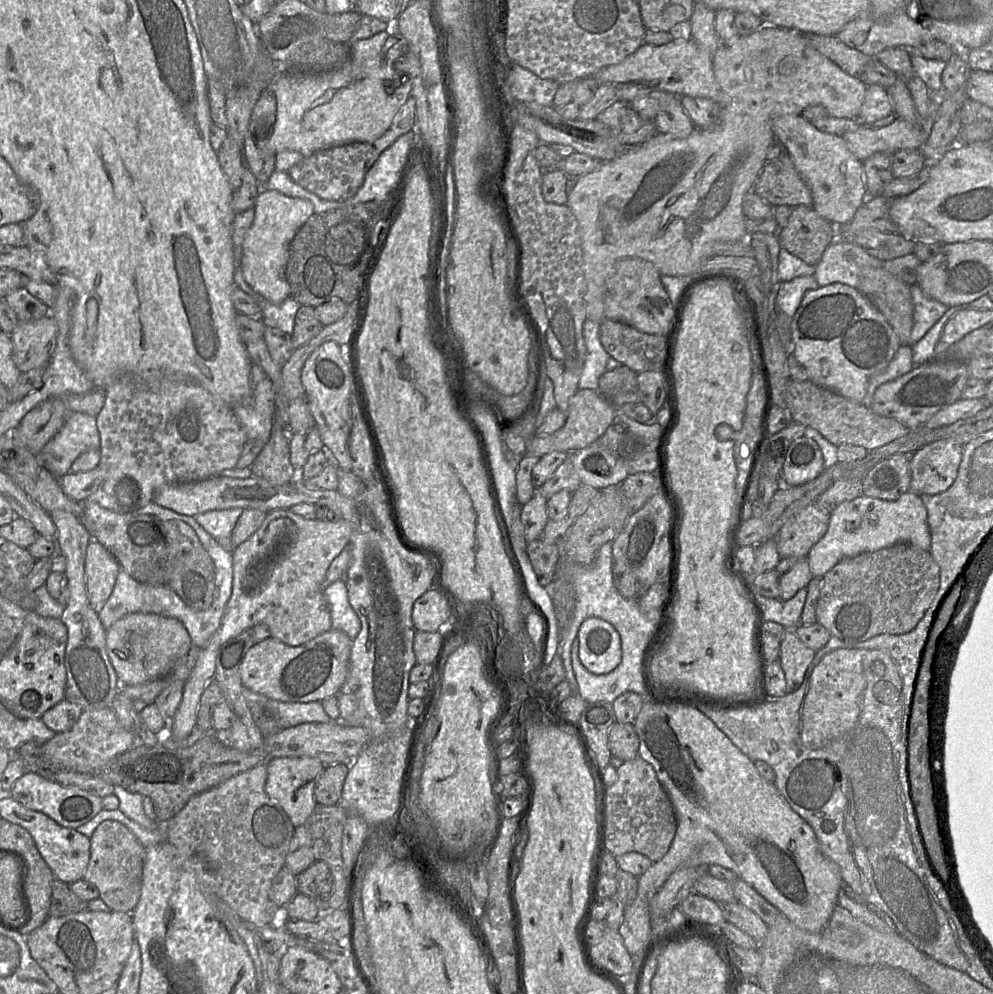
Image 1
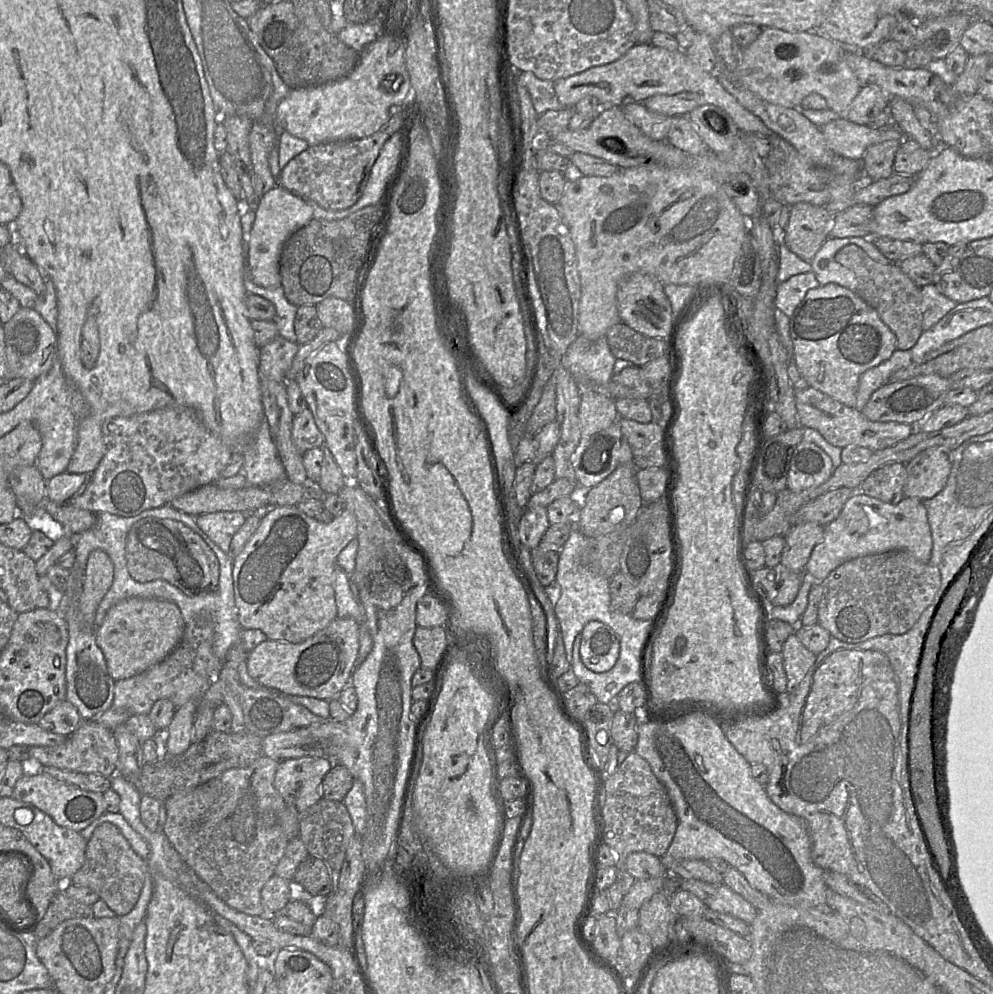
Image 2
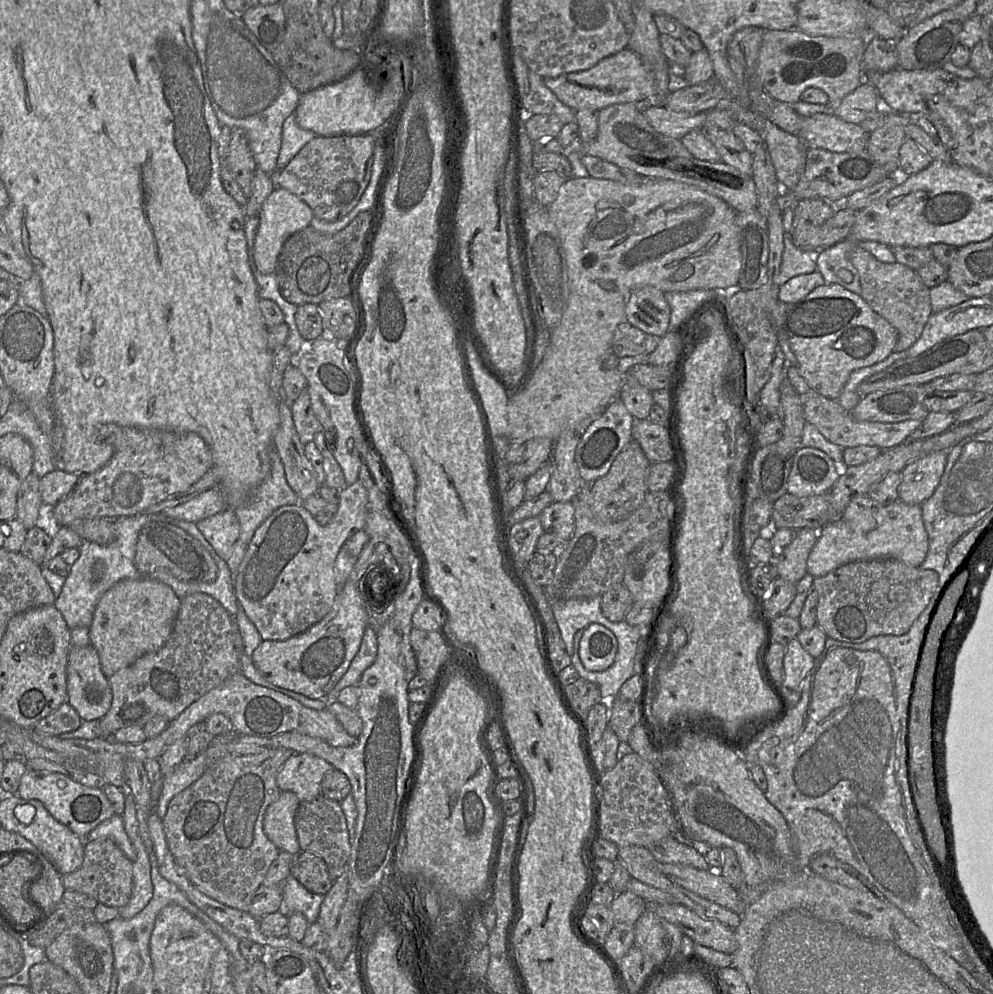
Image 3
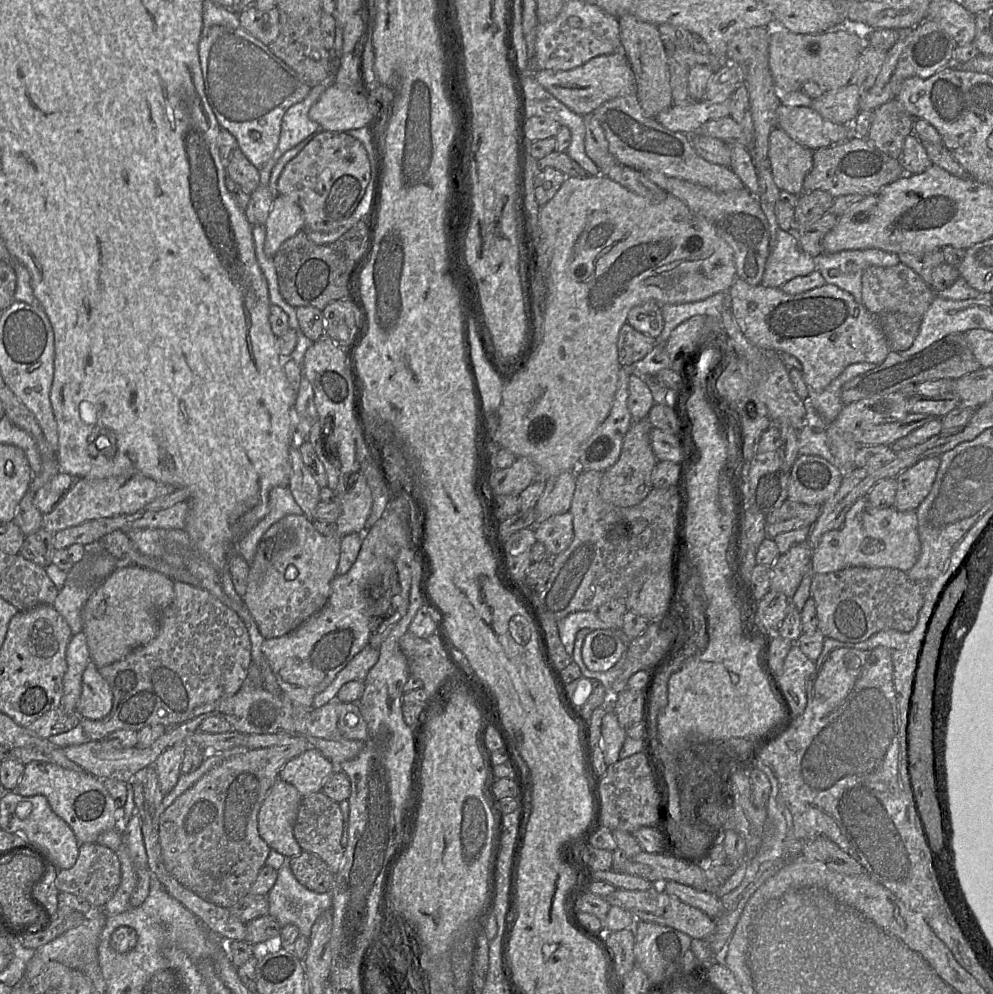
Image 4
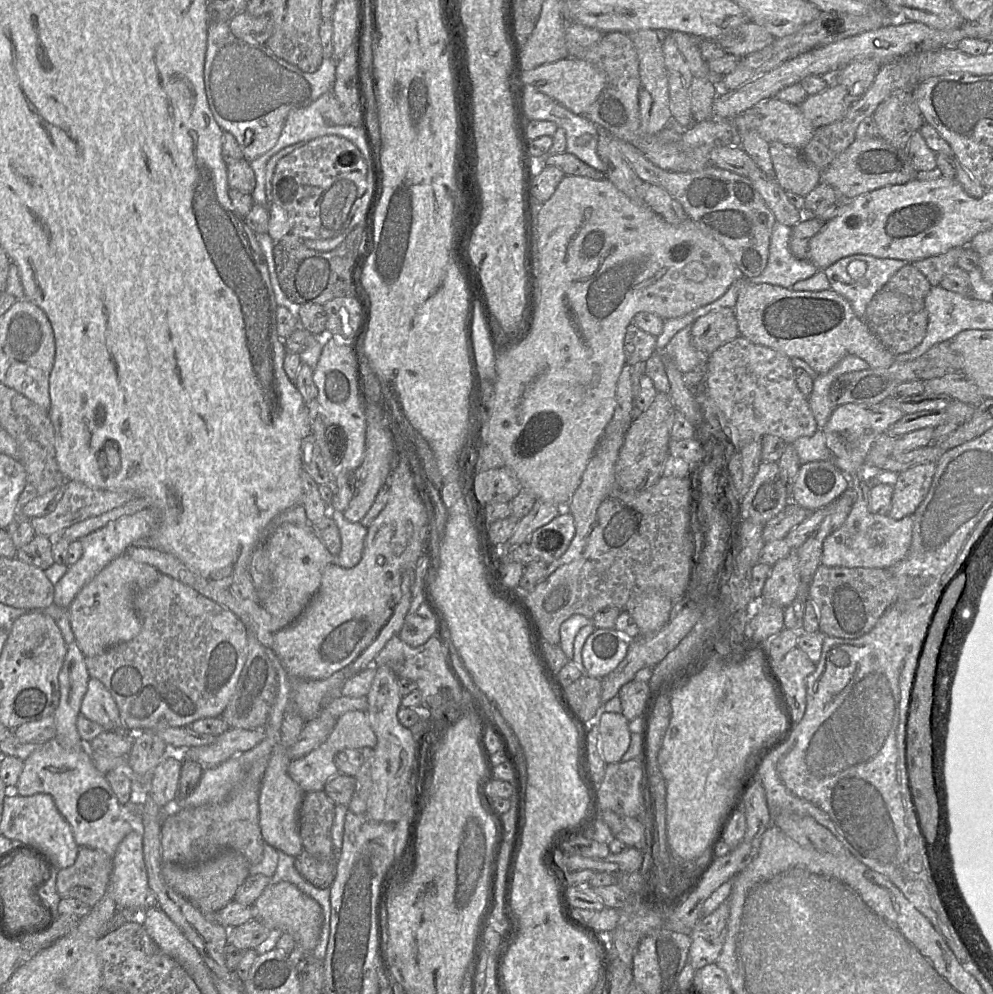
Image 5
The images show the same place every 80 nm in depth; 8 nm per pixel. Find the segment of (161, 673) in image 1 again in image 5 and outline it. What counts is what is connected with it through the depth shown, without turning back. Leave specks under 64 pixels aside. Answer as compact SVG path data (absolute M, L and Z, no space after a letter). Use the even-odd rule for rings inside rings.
M123 553L79 590L68 606L68 614L75 641L85 657L99 655L114 644L131 640L140 632L141 622L133 605L134 593L154 583L160 574L151 565L137 562Z

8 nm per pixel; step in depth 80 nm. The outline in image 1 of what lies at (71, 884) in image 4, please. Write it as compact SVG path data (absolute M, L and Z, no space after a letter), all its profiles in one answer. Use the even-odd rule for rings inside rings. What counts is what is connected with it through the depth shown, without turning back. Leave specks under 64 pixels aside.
M114 820L100 823L90 843L90 859L83 880L97 887L99 898L112 911L131 913L141 894L145 848L126 826Z

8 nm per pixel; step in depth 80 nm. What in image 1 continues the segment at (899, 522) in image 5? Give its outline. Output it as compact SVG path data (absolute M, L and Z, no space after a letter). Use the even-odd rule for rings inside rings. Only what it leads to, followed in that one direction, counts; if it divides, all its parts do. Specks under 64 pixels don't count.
M911 490L894 501L860 495L842 502L831 513L825 535L812 547L807 559L813 576L823 577L845 558L877 551L899 542L909 543L923 550L930 549L927 510L920 495Z

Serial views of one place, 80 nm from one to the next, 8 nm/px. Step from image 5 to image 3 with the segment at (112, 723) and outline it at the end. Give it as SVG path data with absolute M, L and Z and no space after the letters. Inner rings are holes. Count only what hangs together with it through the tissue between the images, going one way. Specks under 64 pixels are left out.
M89 644L70 647L67 663L67 700L83 721L99 720L110 709L112 690L108 677L102 672L100 659L95 648Z

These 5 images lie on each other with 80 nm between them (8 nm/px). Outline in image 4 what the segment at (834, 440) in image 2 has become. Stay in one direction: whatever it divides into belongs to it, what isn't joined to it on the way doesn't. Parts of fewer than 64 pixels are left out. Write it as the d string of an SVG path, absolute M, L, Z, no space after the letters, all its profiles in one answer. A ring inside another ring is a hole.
M910 413L905 419L876 425L863 431L859 437L860 445L888 445L891 446L898 439L907 436L912 431L934 419L935 416L925 413Z

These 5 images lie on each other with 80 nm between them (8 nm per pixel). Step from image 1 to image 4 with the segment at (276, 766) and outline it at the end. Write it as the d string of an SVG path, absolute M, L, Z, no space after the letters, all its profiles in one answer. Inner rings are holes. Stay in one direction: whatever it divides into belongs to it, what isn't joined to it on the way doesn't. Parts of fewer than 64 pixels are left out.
M310 747L307 751L283 765L279 772L279 778L293 785L301 796L305 797L321 791L324 781L335 770L337 770L336 766L320 750L315 747Z

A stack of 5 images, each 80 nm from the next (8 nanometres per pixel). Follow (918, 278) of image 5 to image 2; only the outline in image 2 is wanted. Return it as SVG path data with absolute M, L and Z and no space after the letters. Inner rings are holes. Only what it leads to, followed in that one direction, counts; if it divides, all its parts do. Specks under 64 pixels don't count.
M855 244L842 248L837 253L836 260L855 272L858 280L856 293L879 313L882 321L894 332L897 349L910 350L923 332L921 288L903 273L896 263L876 262Z

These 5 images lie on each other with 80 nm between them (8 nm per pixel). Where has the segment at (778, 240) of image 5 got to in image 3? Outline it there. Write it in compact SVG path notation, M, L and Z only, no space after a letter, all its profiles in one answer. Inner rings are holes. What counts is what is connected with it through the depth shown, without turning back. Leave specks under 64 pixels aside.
M791 233L784 234L784 250L780 272L776 277L776 284L782 286L791 278L810 274L817 270L814 253L799 249L793 242Z

